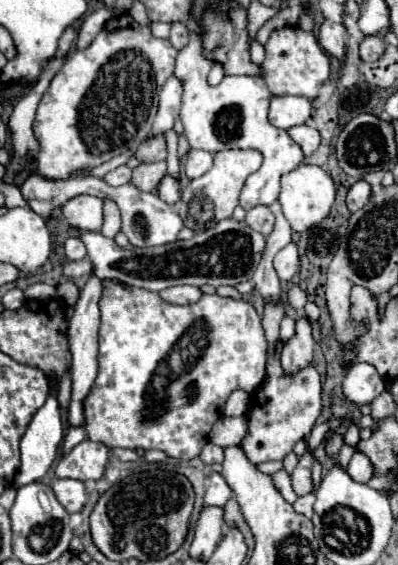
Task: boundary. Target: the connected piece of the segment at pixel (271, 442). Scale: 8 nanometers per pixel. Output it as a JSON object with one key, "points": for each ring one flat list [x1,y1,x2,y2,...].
{"points":[[275,343,275,351,267,355,265,381,251,393,249,409,247,409,247,435,241,441,241,449,245,451,251,463,263,461,281,461,299,439,305,439,319,413,321,413,321,377,313,365,299,369,297,373,285,373,281,367,281,347,283,343]]}

